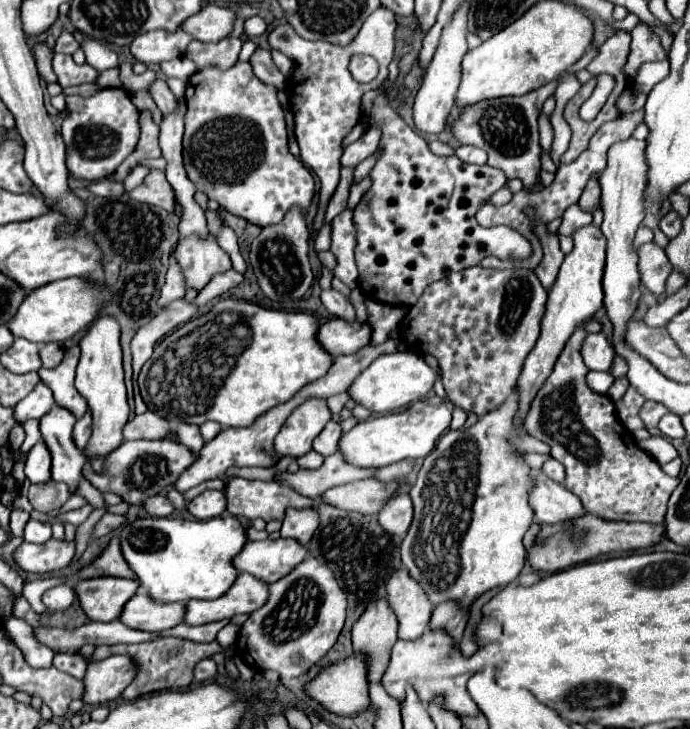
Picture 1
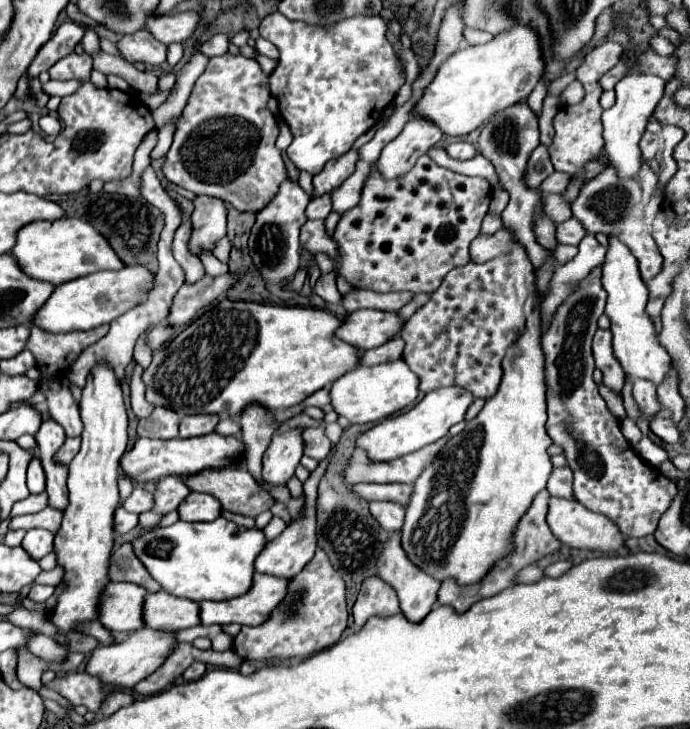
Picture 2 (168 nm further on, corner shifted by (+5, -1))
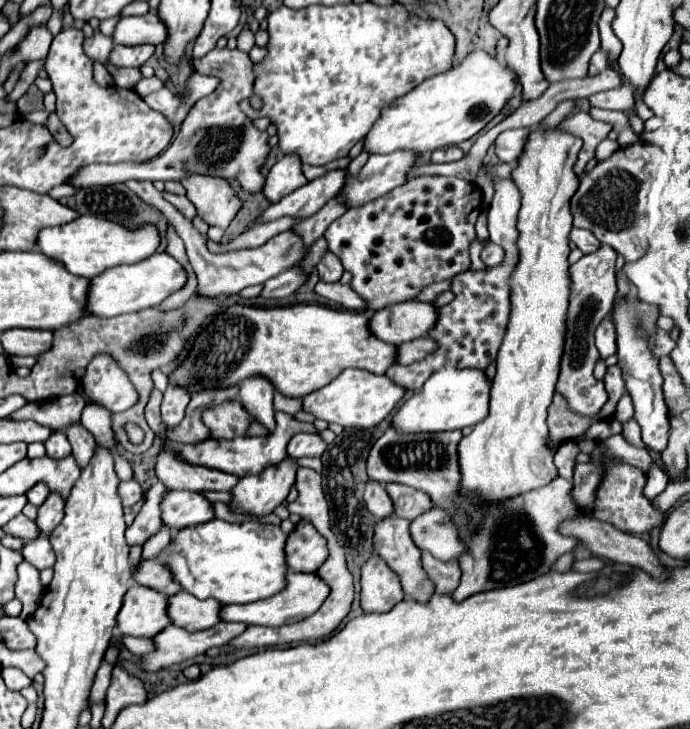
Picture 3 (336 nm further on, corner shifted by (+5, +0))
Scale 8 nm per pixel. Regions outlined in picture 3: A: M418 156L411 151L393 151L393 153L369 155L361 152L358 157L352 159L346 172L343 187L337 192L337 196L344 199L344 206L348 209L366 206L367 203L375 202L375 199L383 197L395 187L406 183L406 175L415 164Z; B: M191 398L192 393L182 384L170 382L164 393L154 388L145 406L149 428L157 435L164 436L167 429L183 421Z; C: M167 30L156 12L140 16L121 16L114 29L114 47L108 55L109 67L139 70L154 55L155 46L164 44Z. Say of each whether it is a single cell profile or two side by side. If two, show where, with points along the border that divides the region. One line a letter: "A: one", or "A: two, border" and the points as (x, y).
A: two, border (369, 155), (357, 174), (346, 174)
B: two, border (163, 393), (159, 410), (162, 423), (167, 428)
C: two, border (114, 44), (131, 45), (134, 42), (149, 42), (154, 46)

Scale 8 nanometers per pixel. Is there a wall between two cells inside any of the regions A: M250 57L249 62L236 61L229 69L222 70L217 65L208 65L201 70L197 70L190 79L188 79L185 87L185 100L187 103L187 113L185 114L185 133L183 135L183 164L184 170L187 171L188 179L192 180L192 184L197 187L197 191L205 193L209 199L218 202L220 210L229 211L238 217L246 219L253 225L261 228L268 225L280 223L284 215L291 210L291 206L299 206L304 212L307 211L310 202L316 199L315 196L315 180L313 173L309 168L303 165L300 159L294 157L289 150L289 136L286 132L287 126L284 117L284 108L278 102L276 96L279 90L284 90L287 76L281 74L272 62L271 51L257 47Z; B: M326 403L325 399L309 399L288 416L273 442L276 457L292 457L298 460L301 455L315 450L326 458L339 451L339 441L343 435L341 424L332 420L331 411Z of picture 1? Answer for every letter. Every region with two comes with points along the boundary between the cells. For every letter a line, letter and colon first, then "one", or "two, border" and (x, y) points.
A: two, border (249, 61), (252, 71), (263, 82), (274, 85), (279, 89)
B: two, border (331, 420), (313, 438), (313, 449)

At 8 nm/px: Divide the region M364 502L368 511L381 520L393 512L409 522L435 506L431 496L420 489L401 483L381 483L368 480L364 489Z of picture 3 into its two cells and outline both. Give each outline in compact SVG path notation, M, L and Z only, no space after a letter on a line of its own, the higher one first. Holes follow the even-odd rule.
M367 481L364 489L364 502L368 511L377 520L388 517L395 512L391 497L389 497L385 489L385 484L380 481Z
M386 483L385 489L391 497L396 515L409 520L409 522L435 506L431 496L415 487L401 483Z

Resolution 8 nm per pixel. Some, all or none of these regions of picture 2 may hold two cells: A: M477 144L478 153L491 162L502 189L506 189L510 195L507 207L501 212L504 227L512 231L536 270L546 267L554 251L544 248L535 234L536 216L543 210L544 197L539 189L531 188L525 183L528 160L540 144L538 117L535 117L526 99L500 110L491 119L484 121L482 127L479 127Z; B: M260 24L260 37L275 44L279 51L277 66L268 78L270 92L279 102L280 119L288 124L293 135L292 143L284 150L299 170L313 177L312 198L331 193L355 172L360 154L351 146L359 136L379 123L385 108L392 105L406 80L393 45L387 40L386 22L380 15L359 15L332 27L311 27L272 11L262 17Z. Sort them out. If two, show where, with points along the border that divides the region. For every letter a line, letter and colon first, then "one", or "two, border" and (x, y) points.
A: one
B: two, border (352, 149), (331, 159), (313, 177)

